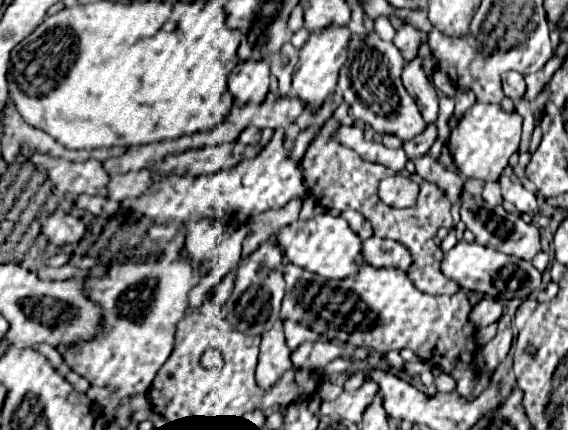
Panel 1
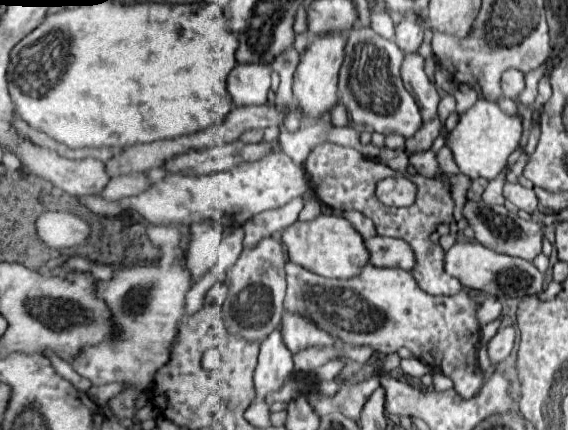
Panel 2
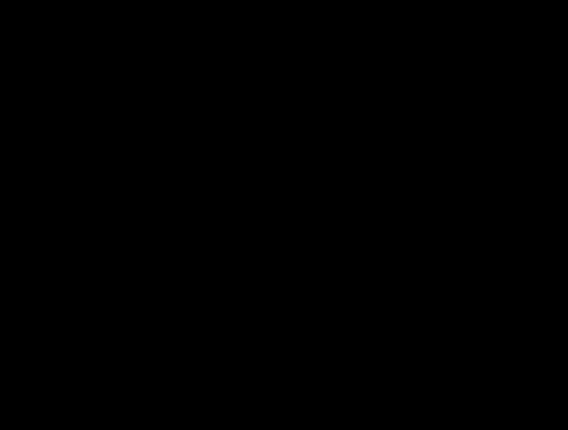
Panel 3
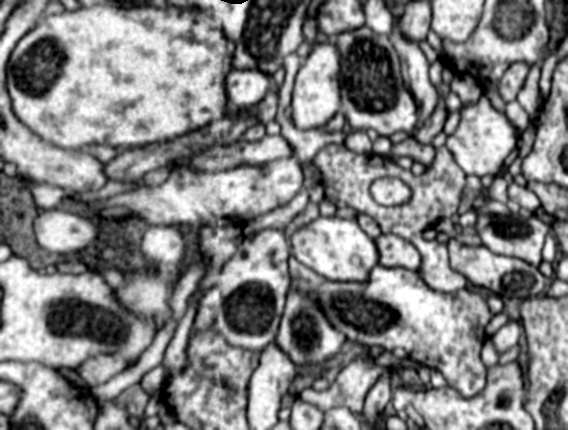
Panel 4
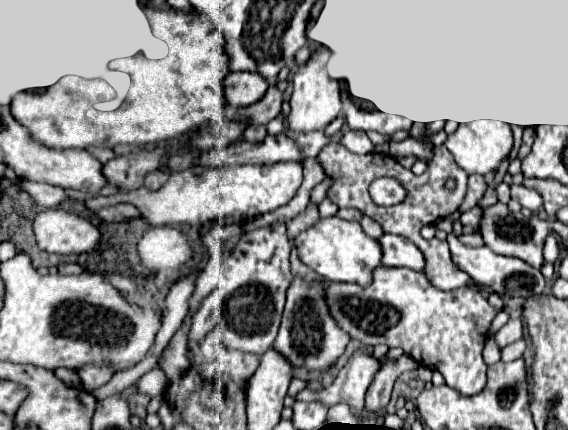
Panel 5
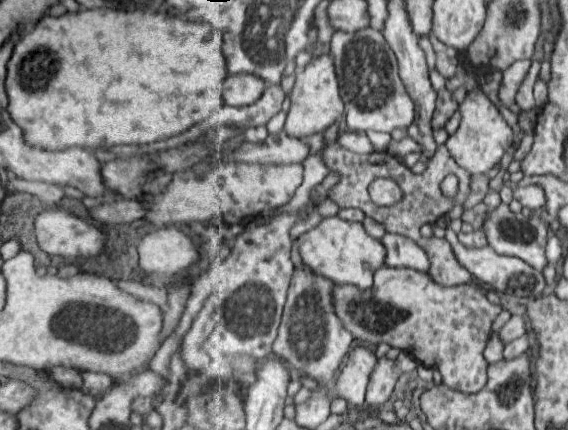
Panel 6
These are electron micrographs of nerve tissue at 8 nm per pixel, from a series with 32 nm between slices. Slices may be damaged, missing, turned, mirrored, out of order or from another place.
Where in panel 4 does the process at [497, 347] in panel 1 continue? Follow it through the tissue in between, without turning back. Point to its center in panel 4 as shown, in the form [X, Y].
[509, 335]

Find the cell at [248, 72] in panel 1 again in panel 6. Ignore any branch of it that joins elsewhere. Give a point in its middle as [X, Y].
[242, 91]

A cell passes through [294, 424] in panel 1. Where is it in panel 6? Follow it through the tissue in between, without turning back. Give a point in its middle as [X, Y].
[312, 339]

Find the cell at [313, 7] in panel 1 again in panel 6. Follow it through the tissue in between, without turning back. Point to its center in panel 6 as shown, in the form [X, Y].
[351, 14]

